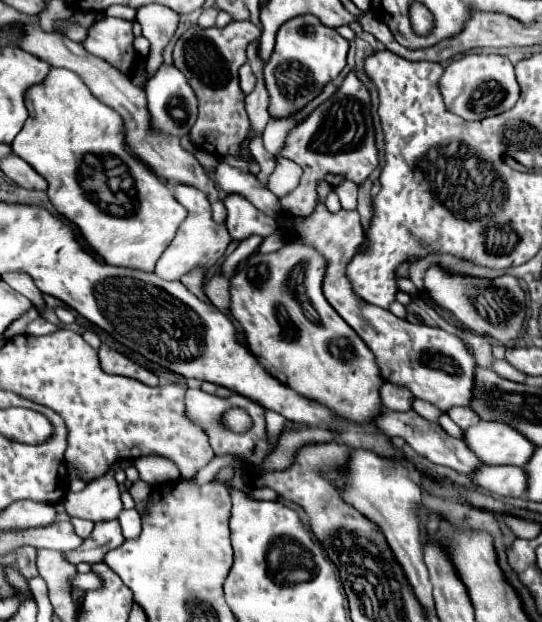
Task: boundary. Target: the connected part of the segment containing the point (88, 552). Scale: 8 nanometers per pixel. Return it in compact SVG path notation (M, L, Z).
M117 520L99 522L99 524L95 524L91 536L87 540L83 540L83 544L77 550L67 552L65 558L71 560L73 564L79 564L79 562L97 564L97 562L103 562L103 558L109 550L119 548L123 542L125 542L125 538L121 534L121 526Z

